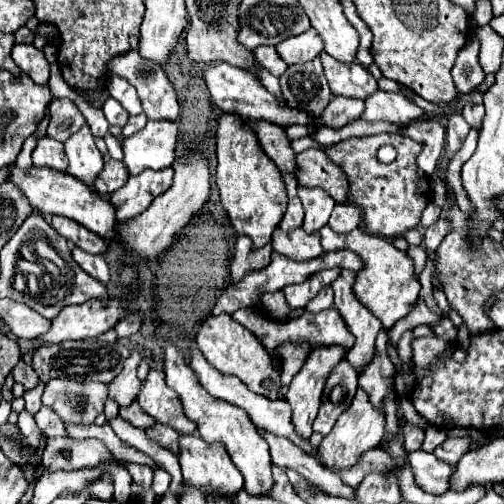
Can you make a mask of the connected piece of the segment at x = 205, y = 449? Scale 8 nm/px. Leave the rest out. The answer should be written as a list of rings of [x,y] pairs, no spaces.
[[[180,435],[180,467],[182,467],[186,487],[194,487],[202,493],[218,493],[222,497],[228,497],[228,495],[240,493],[244,487],[242,473],[234,467],[222,443],[214,443],[210,447],[198,435]]]

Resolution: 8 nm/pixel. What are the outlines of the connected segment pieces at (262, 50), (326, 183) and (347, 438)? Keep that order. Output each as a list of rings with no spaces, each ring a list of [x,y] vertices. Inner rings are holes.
[[[262,45],[258,49],[254,49],[254,55],[256,55],[256,61],[266,67],[272,75],[280,77],[284,71],[286,71],[286,63],[282,63],[282,59],[278,59],[278,53],[274,47],[268,47],[268,45]]]
[[[306,149],[296,155],[298,159],[298,185],[320,187],[336,203],[348,199],[348,177],[336,163],[328,159],[324,149]]]
[[[358,389],[352,405],[348,407],[348,411],[344,411],[338,417],[334,429],[322,439],[322,443],[318,445],[316,451],[322,457],[324,467],[328,467],[332,471],[342,471],[342,469],[352,467],[354,463],[358,463],[362,453],[366,453],[370,449],[376,449],[380,445],[382,435],[384,435],[384,413],[376,411],[368,401],[366,391]]]

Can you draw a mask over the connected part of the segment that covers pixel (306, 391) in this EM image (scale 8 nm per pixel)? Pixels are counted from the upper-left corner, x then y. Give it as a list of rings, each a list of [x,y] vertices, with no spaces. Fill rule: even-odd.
[[[314,347],[302,369],[294,375],[286,401],[292,407],[292,423],[302,439],[312,435],[312,421],[318,415],[320,395],[330,371],[344,357],[342,347]]]

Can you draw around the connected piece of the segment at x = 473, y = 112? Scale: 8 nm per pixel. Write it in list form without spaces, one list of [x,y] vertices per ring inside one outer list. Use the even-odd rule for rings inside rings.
[[[466,103],[462,109],[462,117],[476,129],[480,129],[482,125],[482,117],[484,117],[484,107],[476,105],[476,103]]]

